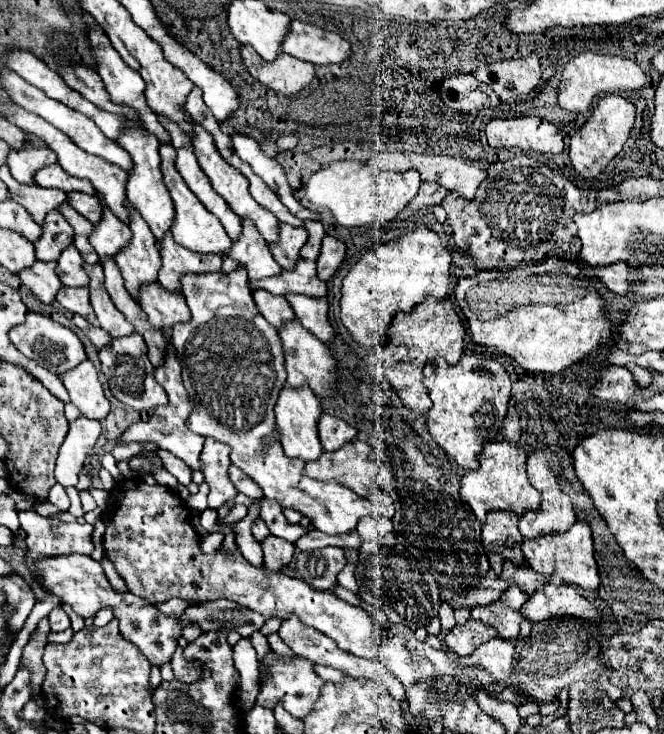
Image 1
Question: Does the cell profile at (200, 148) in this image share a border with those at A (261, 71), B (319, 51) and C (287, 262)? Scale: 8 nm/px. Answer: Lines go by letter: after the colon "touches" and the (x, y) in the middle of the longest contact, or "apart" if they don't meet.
A: apart
B: apart
C: touches (277, 235)

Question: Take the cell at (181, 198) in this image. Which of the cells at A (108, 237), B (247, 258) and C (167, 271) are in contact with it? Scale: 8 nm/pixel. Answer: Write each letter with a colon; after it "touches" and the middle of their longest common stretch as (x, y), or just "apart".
A: apart
B: touches (227, 250)
C: touches (190, 249)

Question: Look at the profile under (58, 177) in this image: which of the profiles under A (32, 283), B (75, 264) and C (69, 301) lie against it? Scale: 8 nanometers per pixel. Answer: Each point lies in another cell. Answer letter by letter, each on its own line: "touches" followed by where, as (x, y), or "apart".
A: apart
B: apart
C: apart

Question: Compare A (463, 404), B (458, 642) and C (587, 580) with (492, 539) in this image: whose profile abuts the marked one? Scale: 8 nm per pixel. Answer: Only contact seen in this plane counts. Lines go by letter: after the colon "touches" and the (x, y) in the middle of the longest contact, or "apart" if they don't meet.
A: apart
B: apart
C: touches (522, 551)

